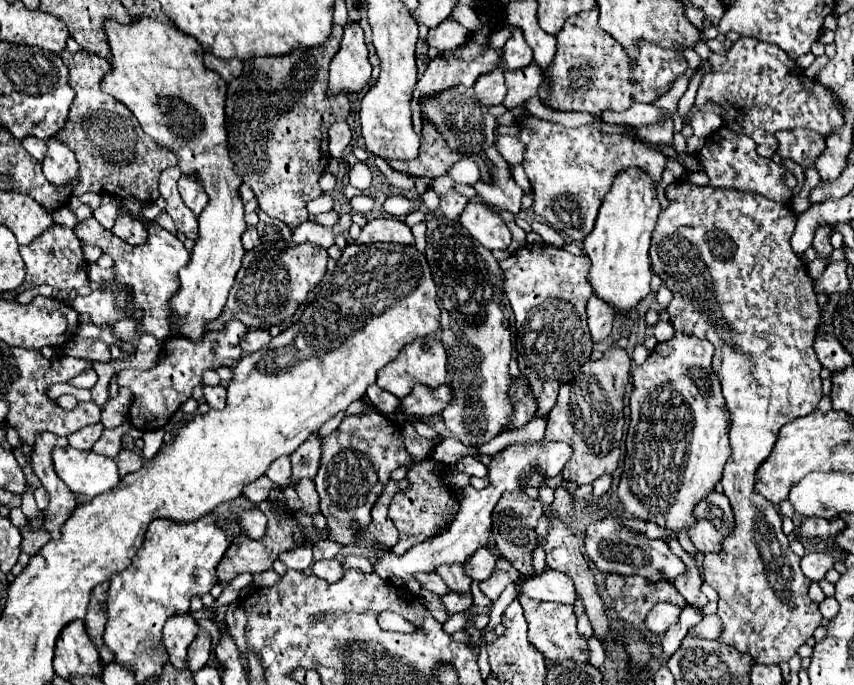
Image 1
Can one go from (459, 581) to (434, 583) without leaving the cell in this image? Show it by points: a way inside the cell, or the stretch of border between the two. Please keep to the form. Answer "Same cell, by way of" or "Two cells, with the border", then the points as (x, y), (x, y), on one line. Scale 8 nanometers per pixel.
Two cells, with the border (435, 571), (444, 580), (444, 583), (447, 584), (448, 589), (451, 589), (452, 591)

